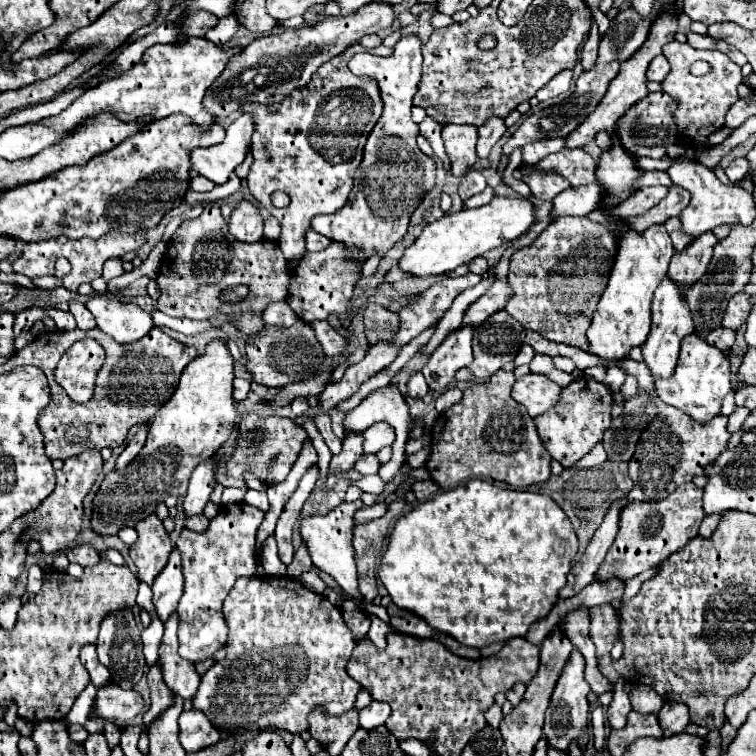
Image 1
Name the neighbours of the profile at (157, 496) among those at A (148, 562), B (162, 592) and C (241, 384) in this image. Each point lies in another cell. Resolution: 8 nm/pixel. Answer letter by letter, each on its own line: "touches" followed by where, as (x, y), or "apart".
A: touches (143, 519)
B: apart
C: touches (232, 390)

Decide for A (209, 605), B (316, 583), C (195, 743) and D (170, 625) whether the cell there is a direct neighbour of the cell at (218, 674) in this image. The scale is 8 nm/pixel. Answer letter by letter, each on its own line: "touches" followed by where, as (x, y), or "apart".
A: touches (224, 601)
B: touches (309, 588)
C: touches (209, 720)
D: touches (197, 688)

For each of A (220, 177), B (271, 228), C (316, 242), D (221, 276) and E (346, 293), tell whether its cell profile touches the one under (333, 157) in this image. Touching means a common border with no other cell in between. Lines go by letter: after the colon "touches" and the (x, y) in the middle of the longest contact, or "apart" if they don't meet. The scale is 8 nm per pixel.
A: touches (253, 129)
B: touches (276, 220)
C: touches (306, 239)
D: touches (283, 257)
E: touches (297, 262)

